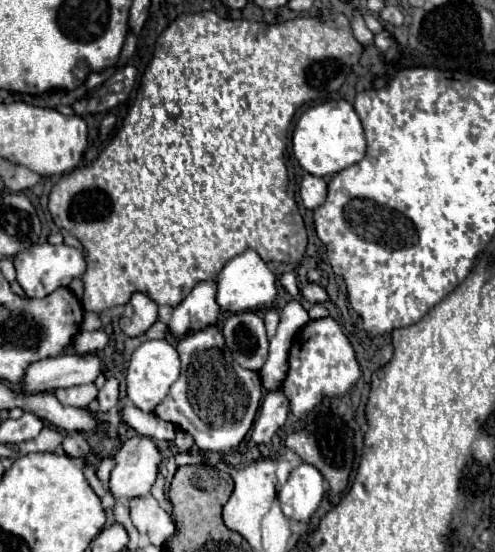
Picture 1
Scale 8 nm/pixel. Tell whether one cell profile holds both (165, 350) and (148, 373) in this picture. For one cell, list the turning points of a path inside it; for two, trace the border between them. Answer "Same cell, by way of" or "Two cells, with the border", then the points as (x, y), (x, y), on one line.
Same cell, by way of (153, 371)

